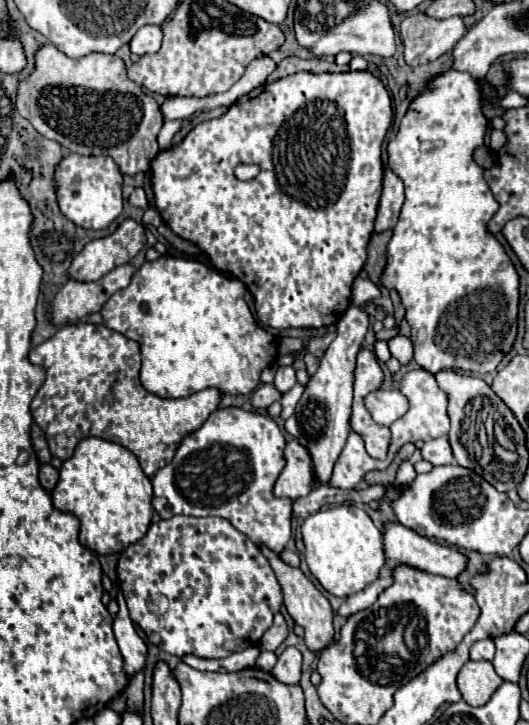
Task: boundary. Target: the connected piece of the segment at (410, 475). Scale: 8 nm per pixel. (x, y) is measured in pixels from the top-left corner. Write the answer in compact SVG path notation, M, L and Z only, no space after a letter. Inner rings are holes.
M405 461L405 463L399 467L399 471L397 471L395 487L397 487L397 489L405 489L405 487L409 487L409 485L415 481L415 477L417 477L417 471L413 469L413 465L411 465L409 461Z

